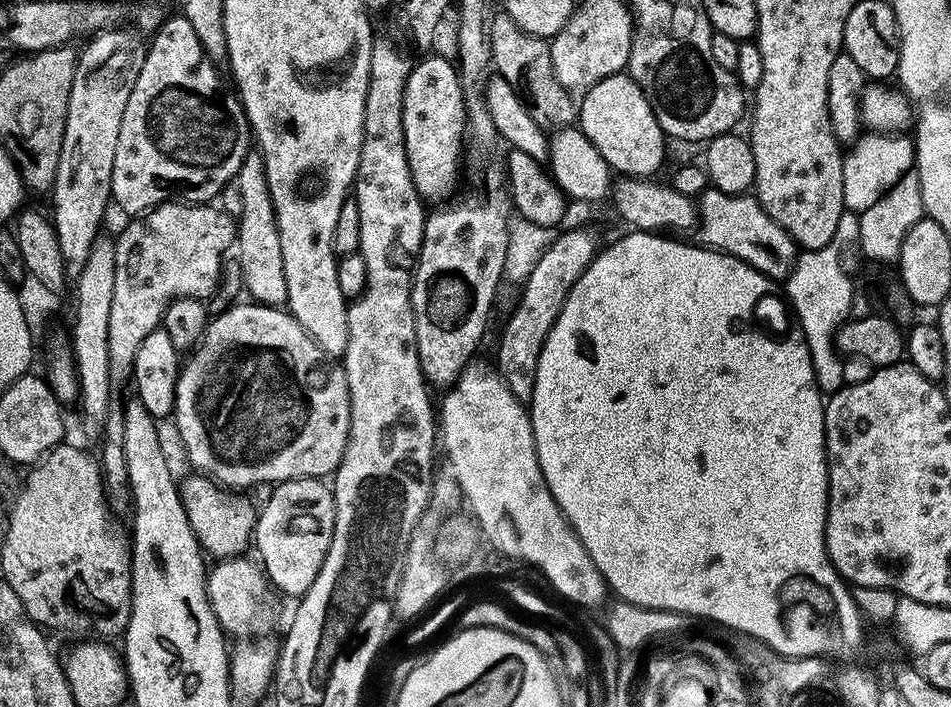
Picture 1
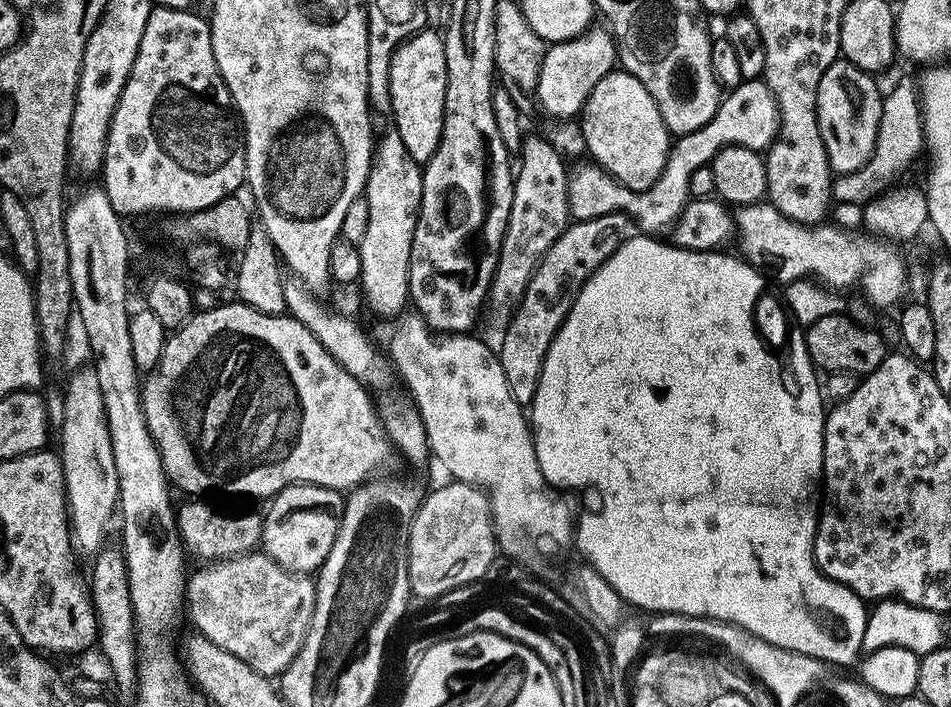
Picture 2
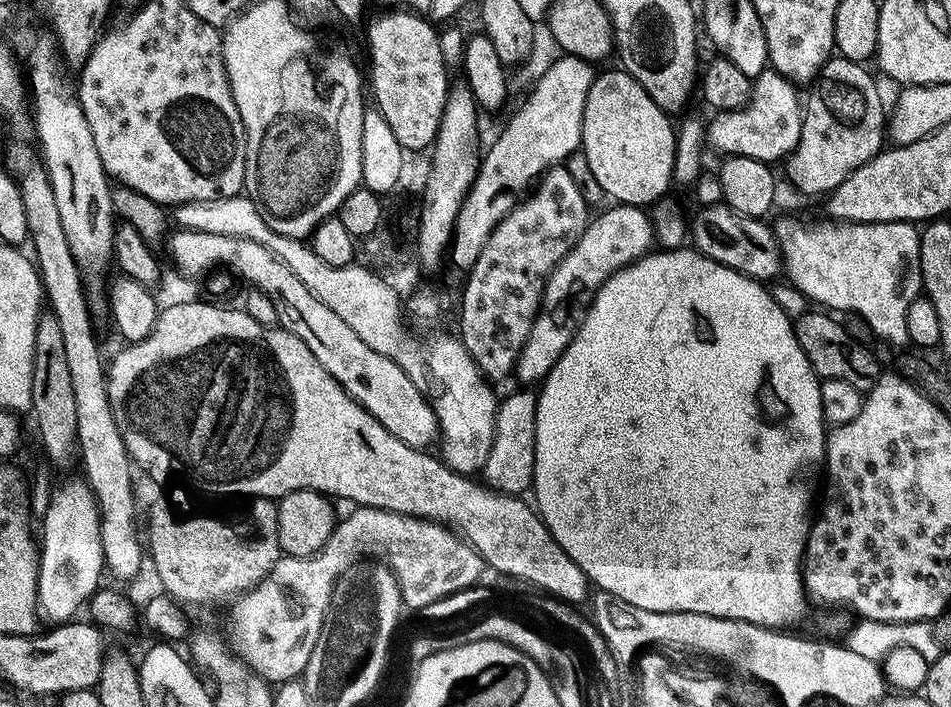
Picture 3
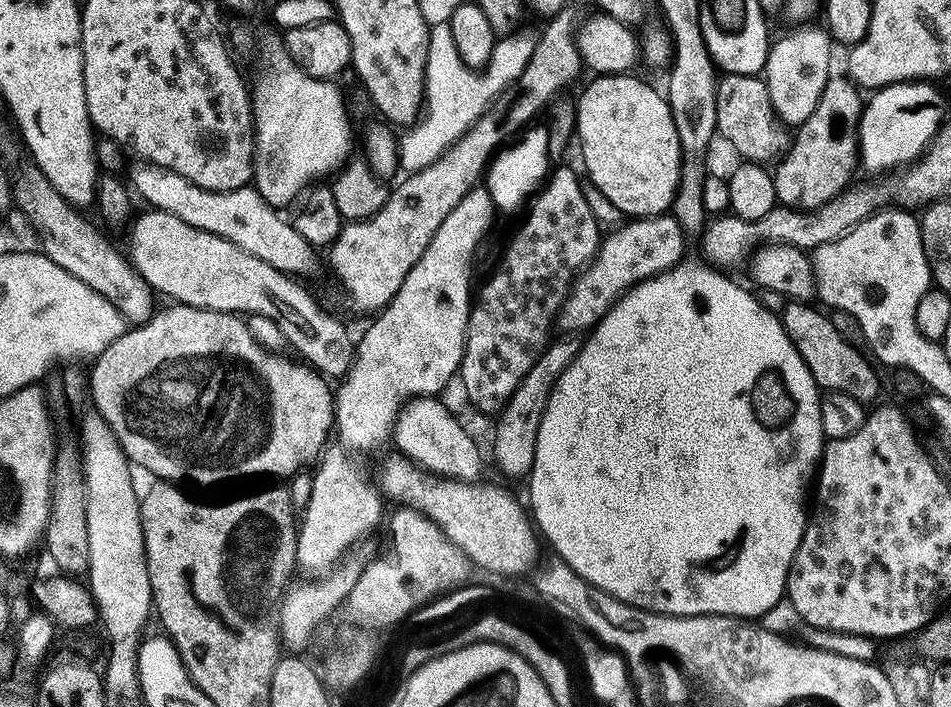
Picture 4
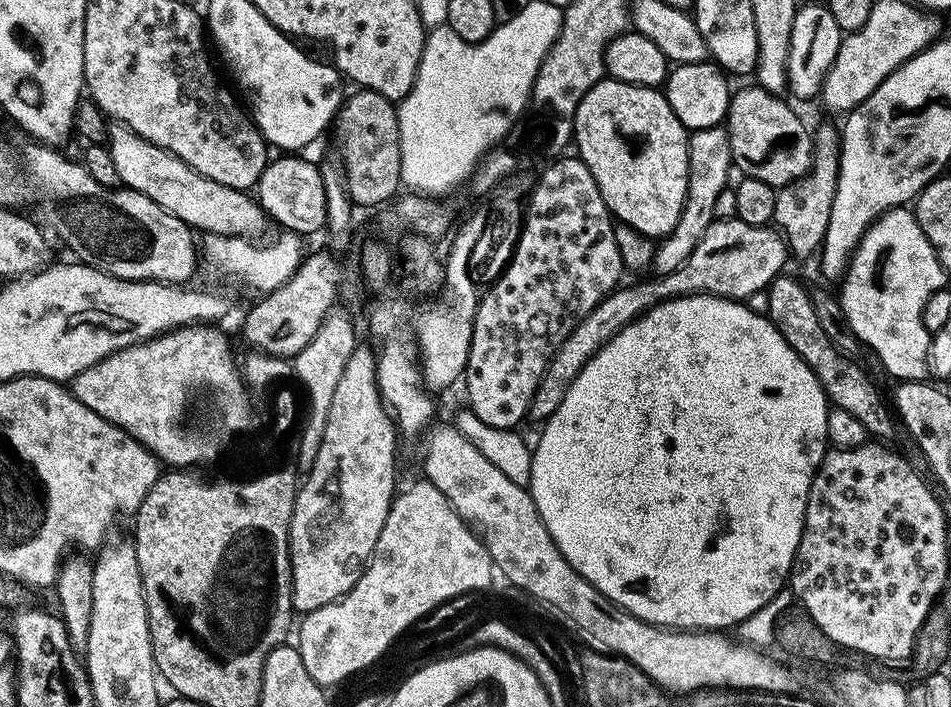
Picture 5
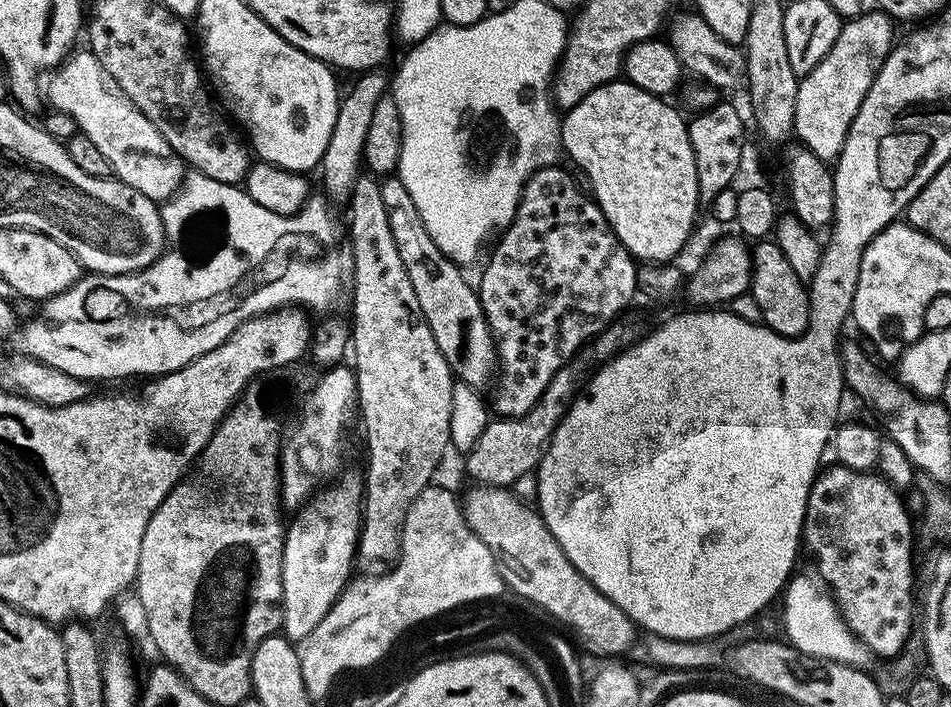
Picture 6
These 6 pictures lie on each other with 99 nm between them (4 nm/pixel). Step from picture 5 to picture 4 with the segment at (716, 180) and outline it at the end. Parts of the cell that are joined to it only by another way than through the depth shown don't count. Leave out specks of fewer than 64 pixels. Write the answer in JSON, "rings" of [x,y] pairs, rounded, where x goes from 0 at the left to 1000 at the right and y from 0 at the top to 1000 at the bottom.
{"rings":[[[706,303],[665,308],[647,328],[638,330],[631,341],[626,368],[603,396],[597,419],[585,446],[584,463],[590,464],[588,468],[593,472],[614,472],[626,464],[645,430],[667,403],[705,382],[720,366],[719,344],[718,322]]]}

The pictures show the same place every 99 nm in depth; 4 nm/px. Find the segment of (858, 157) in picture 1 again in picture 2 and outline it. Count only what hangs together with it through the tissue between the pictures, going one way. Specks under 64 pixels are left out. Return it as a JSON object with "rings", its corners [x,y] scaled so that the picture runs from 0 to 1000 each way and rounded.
{"rings":[[[955,113],[933,126],[928,137],[927,167],[923,173],[923,195],[917,214],[917,222],[900,243],[889,249],[880,248],[875,263],[875,276],[879,289],[907,290],[918,281],[920,266],[928,255],[945,246],[950,238],[970,221],[970,171],[967,167],[967,132],[964,120]]]}

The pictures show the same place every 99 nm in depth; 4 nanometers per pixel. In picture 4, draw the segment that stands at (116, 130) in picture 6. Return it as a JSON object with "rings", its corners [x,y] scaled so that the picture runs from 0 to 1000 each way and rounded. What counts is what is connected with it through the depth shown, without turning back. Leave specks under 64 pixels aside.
{"rings":[[[155,229],[146,233],[139,243],[138,264],[142,276],[152,283],[165,300],[183,303],[183,308],[191,308],[205,322],[217,325],[221,331],[229,331],[246,348],[267,359],[267,365],[275,365],[284,376],[308,393],[321,393],[332,379],[333,352],[318,331],[313,331],[310,315],[294,307],[295,301],[273,279],[268,264],[258,263],[241,272],[222,272],[209,266],[204,257],[191,252],[186,243],[177,238],[165,238]]]}

